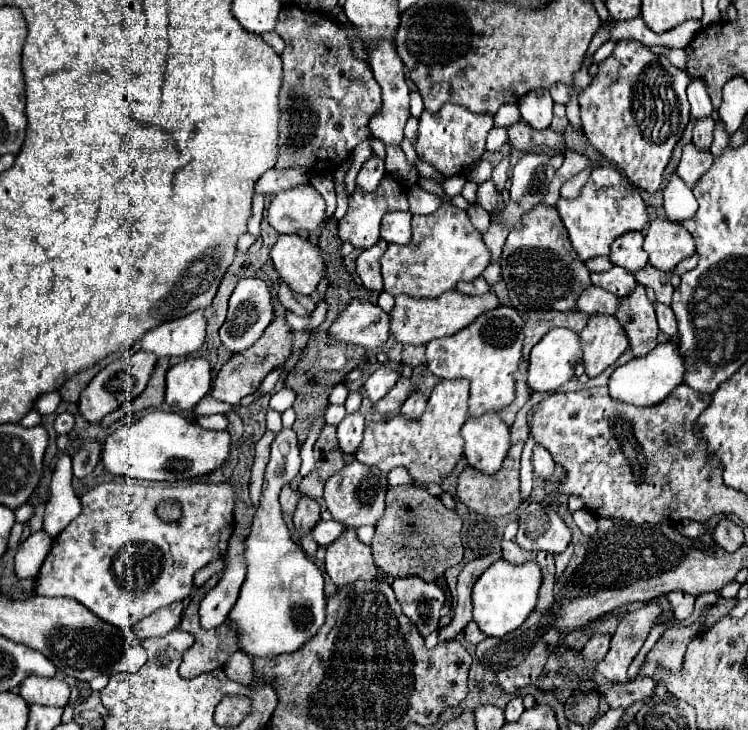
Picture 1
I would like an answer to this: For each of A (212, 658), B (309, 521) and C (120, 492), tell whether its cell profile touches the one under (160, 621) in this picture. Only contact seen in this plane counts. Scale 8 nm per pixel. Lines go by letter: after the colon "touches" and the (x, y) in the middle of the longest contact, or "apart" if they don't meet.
A: touches (181, 617)
B: apart
C: touches (155, 611)

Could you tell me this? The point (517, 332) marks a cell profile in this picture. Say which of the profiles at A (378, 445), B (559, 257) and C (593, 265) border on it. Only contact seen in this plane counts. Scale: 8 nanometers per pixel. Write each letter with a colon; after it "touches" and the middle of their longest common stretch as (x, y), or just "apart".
A: touches (468, 391)
B: touches (516, 309)
C: apart

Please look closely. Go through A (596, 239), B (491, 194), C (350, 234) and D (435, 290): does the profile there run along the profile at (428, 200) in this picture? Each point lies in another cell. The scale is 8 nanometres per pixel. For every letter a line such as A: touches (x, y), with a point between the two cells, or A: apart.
A: apart
B: apart
C: touches (407, 199)
D: touches (428, 213)

